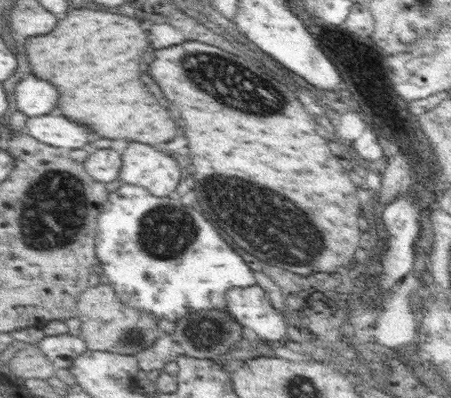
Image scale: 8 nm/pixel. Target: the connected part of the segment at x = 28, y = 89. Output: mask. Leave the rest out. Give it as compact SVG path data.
M32 74L23 76L16 85L16 103L18 110L26 116L36 117L48 114L56 108L60 94L50 82L40 80Z

